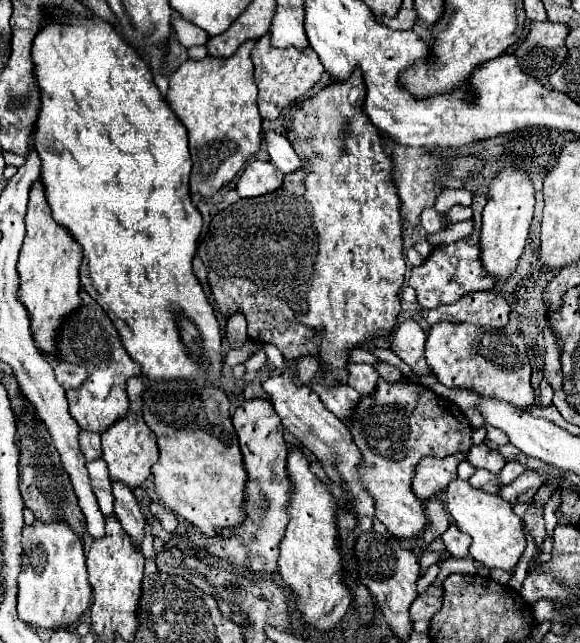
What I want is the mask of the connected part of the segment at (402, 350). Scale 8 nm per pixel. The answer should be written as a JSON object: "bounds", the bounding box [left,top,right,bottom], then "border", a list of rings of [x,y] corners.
{"bounds":[390,320,430,372],"border":[[[404,320],[400,324],[400,330],[394,330],[392,334],[392,344],[390,348],[416,372],[430,372],[426,360],[424,360],[424,342],[426,342],[426,332],[420,328],[418,322]]]}

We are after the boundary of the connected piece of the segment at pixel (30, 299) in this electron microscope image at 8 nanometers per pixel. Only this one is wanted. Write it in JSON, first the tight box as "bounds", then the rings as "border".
{"bounds":[18,180,82,354],"border":[[[36,180],[30,190],[30,202],[28,202],[28,214],[26,214],[26,238],[20,250],[18,274],[20,274],[20,298],[28,310],[30,328],[38,348],[42,348],[44,352],[50,352],[50,354],[56,352],[56,346],[54,346],[56,330],[60,328],[68,312],[80,306],[80,296],[78,296],[80,262],[82,262],[80,244],[72,238],[72,234],[64,226],[60,226],[52,218],[46,194],[44,194],[44,186],[40,180]]]}

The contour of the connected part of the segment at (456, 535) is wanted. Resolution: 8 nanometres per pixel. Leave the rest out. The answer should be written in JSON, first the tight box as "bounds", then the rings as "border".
{"bounds":[442,524,472,558],"border":[[[450,524],[450,528],[442,534],[442,542],[444,542],[444,546],[452,558],[468,558],[470,556],[468,548],[470,548],[472,540],[468,534],[462,534],[456,528],[456,524]]]}

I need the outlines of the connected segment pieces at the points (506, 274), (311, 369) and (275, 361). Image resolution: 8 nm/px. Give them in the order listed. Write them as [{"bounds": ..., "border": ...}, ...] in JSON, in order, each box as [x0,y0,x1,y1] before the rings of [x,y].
[{"bounds":[480,166,534,284],"border":[[[506,166],[490,184],[488,202],[482,212],[482,234],[480,234],[480,260],[484,264],[484,270],[488,270],[488,274],[496,280],[496,284],[504,284],[514,274],[528,238],[532,214],[534,214],[534,188],[526,172],[516,166]]]},{"bounds":[296,356,320,384],"border":[[[302,356],[298,360],[298,372],[296,374],[298,374],[298,380],[302,384],[310,384],[312,378],[318,374],[318,370],[320,370],[320,362],[316,356]]]},{"bounds":[264,344,285,371],"border":[[[273,344],[264,345],[264,351],[268,361],[279,371],[285,370],[285,360],[279,349]]]}]

